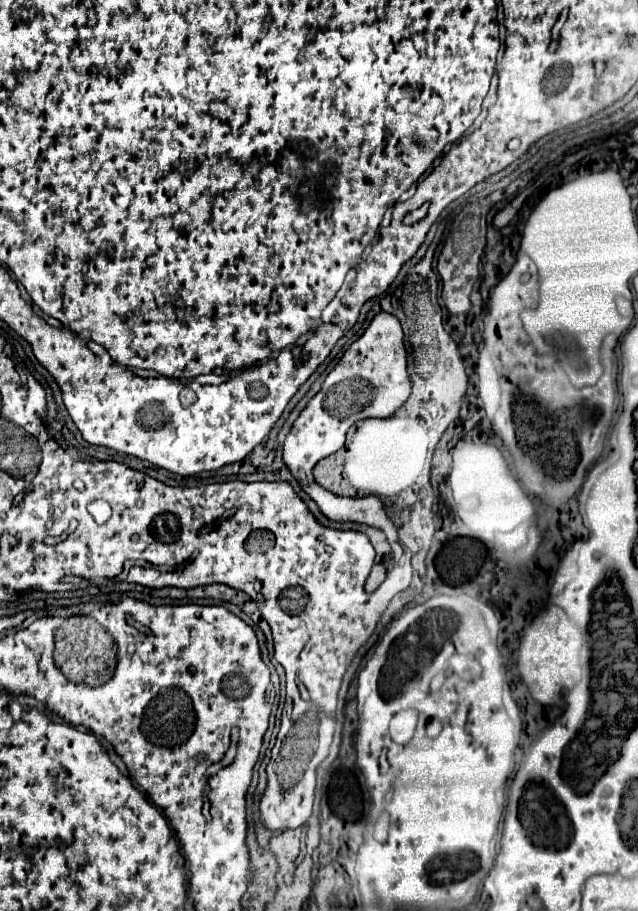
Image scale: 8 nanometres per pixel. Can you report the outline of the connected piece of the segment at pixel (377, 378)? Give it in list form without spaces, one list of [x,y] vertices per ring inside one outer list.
[[[380,311],[374,315],[374,319],[370,321],[370,325],[366,327],[364,335],[360,339],[356,339],[348,351],[342,355],[342,359],[334,365],[334,369],[326,375],[322,389],[312,397],[312,401],[308,403],[308,407],[300,413],[300,417],[294,421],[286,441],[284,441],[284,463],[286,467],[292,471],[292,475],[300,481],[302,489],[316,501],[316,505],[320,507],[320,511],[330,517],[332,521],[348,521],[346,519],[346,503],[358,503],[358,497],[340,497],[330,493],[328,489],[320,487],[314,477],[312,477],[312,469],[314,465],[330,455],[332,451],[336,453],[342,443],[338,443],[338,437],[344,437],[348,433],[348,429],[357,421],[368,418],[384,418],[392,415],[396,409],[400,409],[406,399],[412,393],[412,381],[408,375],[408,359],[406,359],[406,347],[404,347],[404,335],[402,335],[402,325],[396,319],[396,315]]]

